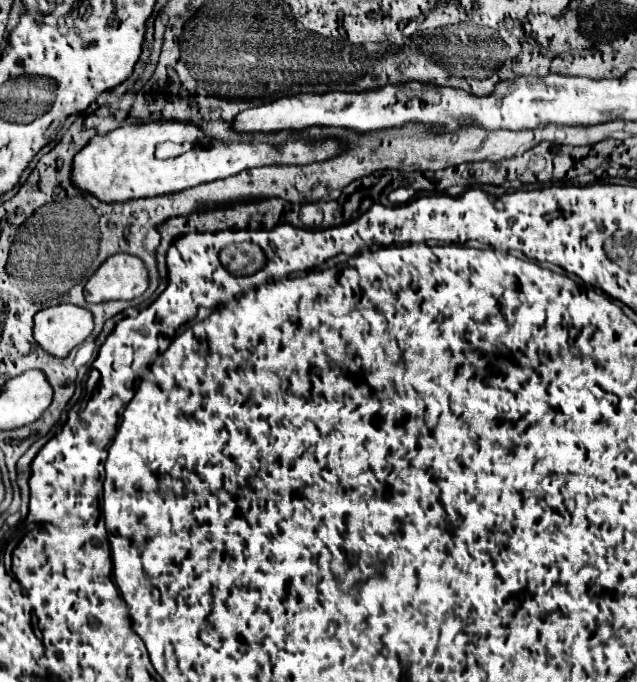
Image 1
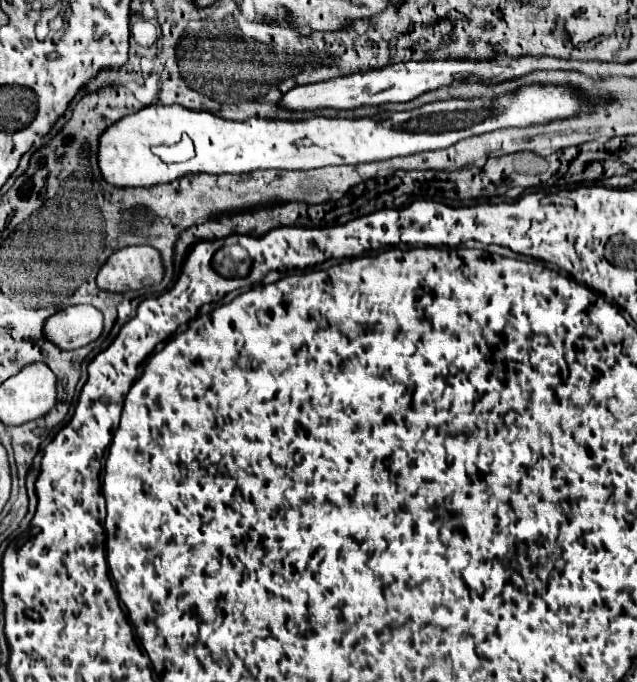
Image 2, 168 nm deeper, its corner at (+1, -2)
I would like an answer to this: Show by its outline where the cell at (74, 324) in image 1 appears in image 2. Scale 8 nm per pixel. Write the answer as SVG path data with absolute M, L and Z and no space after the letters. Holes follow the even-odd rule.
M69 306L45 322L47 340L61 350L73 350L95 342L103 332L103 314L95 306Z

